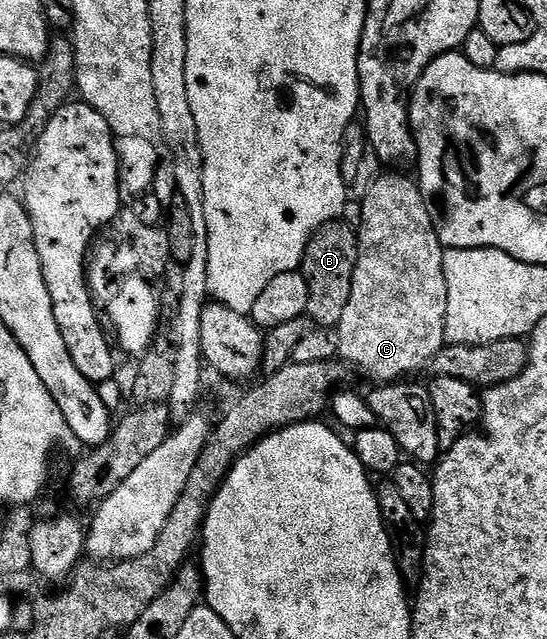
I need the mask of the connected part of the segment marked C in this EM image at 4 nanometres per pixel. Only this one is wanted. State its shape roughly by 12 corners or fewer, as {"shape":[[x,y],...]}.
{"shape":[[420,184],[361,199],[339,357],[400,382],[446,346],[445,248]]}

